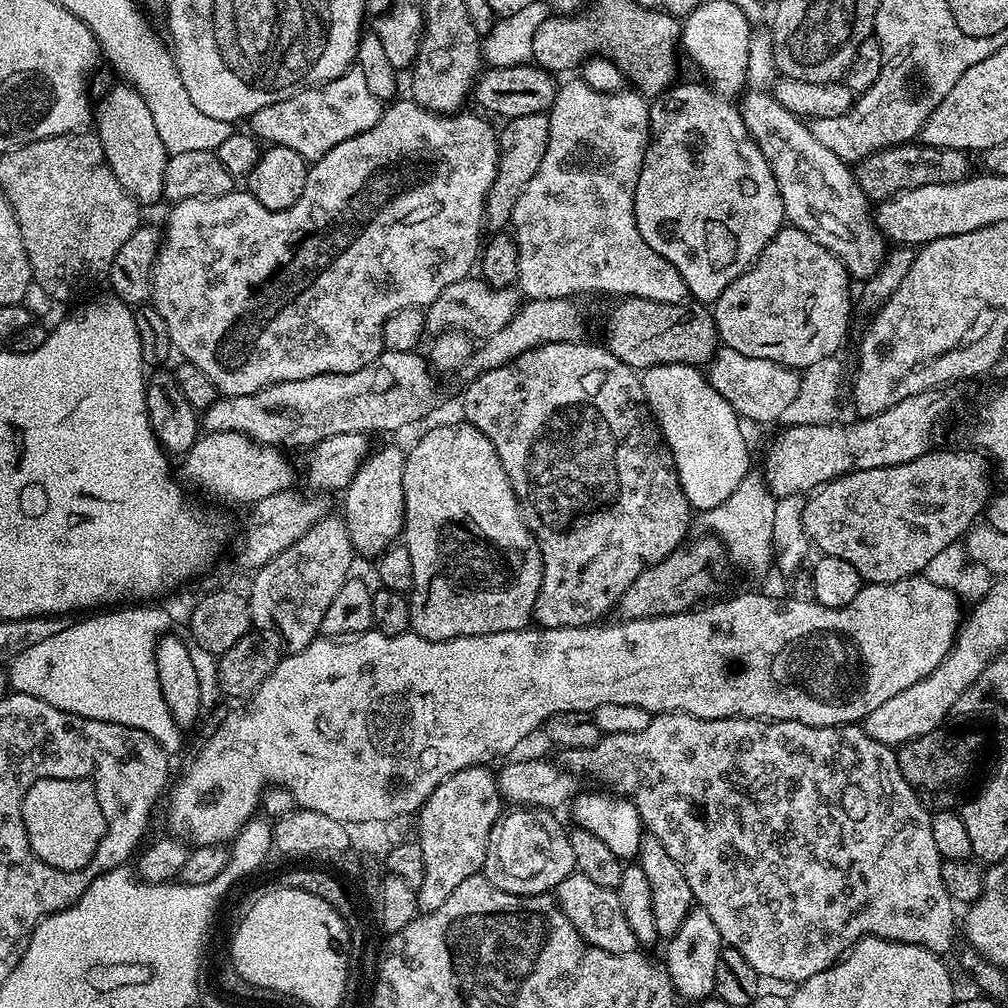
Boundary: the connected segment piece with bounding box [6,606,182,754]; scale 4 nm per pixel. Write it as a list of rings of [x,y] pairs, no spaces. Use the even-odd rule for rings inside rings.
[[[120,606],[115,610],[85,615],[88,616],[85,620],[77,619],[66,626],[66,630],[37,642],[35,646],[30,646],[30,650],[22,650],[22,654],[7,665],[9,685],[17,692],[30,694],[30,698],[50,702],[50,706],[58,706],[58,710],[63,712],[142,730],[150,734],[150,738],[154,738],[154,742],[158,742],[165,752],[175,754],[180,748],[182,729],[174,722],[162,698],[156,673],[156,641],[169,631],[168,616],[160,608],[148,607],[152,606]]]

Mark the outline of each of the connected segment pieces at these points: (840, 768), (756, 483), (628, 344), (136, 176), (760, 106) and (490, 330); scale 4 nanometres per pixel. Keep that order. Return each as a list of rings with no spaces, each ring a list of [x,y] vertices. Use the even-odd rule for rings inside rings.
[[[662,712],[653,715],[650,726],[645,726],[643,730],[637,730],[634,734],[604,734],[594,746],[565,748],[559,755],[559,763],[577,777],[593,776],[596,780],[609,780],[610,783],[617,784],[621,788],[617,789],[631,800],[632,805],[638,810],[640,822],[644,825],[647,835],[658,838],[658,842],[662,842],[662,846],[666,846],[670,858],[674,858],[674,862],[678,862],[678,866],[682,866],[682,874],[686,874],[686,882],[690,882],[693,901],[699,908],[706,910],[706,914],[710,914],[710,922],[714,922],[714,926],[718,926],[721,941],[727,947],[738,950],[738,954],[742,954],[742,958],[746,958],[746,962],[750,962],[756,975],[761,978],[769,976],[772,980],[792,980],[793,985],[801,984],[806,978],[814,978],[814,974],[822,974],[822,970],[835,964],[841,956],[847,956],[848,951],[866,936],[877,936],[883,940],[897,940],[903,944],[917,944],[937,954],[945,954],[944,952],[950,951],[956,944],[956,936],[958,940],[958,912],[956,916],[955,910],[957,911],[957,909],[954,907],[954,901],[950,898],[950,894],[946,894],[946,885],[942,882],[942,861],[938,854],[938,846],[934,846],[932,831],[930,831],[932,818],[929,809],[925,808],[921,800],[916,797],[914,790],[906,782],[906,778],[902,778],[902,770],[900,763],[896,760],[896,752],[887,744],[874,742],[874,738],[867,736],[859,723],[841,724],[835,728],[815,728],[814,726],[806,726],[797,720],[748,720],[744,716],[711,720],[710,718],[698,718],[694,714],[686,714],[685,712]]]
[[[749,474],[738,482],[738,490],[722,502],[722,506],[703,513],[704,524],[711,535],[724,545],[727,555],[736,559],[740,568],[748,572],[764,572],[773,563],[772,539],[774,538],[774,506],[777,497],[768,490],[759,475]]]
[[[637,296],[623,297],[612,308],[604,328],[607,350],[637,370],[652,364],[695,364],[704,366],[721,347],[716,317],[709,305],[699,302],[663,304]]]
[[[116,82],[94,108],[94,132],[100,137],[106,162],[122,182],[122,186],[131,194],[133,200],[141,206],[161,203],[164,200],[164,179],[170,153],[162,146],[158,138],[158,129],[146,102],[129,84]]]
[[[771,91],[750,92],[743,97],[743,99],[745,98],[744,104],[739,105],[739,110],[746,122],[746,130],[751,134],[752,141],[756,143],[758,150],[762,150],[762,154],[778,182],[787,223],[791,227],[810,234],[818,243],[830,249],[843,262],[844,268],[853,281],[868,280],[884,263],[886,239],[877,228],[870,208],[868,212],[870,201],[867,194],[858,186],[855,171],[845,160],[838,158],[838,154],[834,154],[834,150],[826,150],[826,146],[822,146],[822,142],[818,142],[818,138],[814,138],[811,127],[801,117],[786,110],[786,106],[782,106],[782,102],[774,99]]]
[[[482,278],[459,280],[446,286],[446,290],[442,290],[442,294],[438,294],[438,298],[434,298],[434,302],[428,305],[426,328],[432,334],[449,330],[467,332],[469,336],[483,342],[489,336],[498,334],[502,326],[512,321],[521,303],[521,293],[515,287],[491,288]]]

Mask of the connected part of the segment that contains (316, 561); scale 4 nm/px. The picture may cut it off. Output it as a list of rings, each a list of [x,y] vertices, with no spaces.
[[[327,515],[289,549],[256,569],[252,585],[246,589],[251,627],[257,633],[275,638],[285,653],[306,650],[320,636],[322,618],[330,602],[334,602],[338,590],[350,579],[352,556],[354,549],[343,519]]]

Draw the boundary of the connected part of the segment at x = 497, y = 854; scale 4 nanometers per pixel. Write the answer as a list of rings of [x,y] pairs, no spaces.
[[[523,806],[508,811],[490,830],[483,876],[498,890],[506,890],[506,894],[543,896],[551,893],[569,874],[576,871],[569,833],[566,828],[564,832],[551,811]]]

